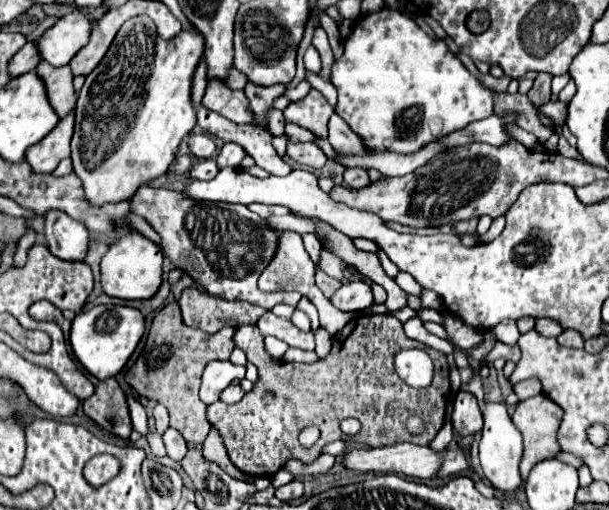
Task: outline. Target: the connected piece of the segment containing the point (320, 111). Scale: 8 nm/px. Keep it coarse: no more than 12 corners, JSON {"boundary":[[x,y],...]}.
{"boundary":[[317,89],[283,111],[287,121],[327,137],[333,107]]}

